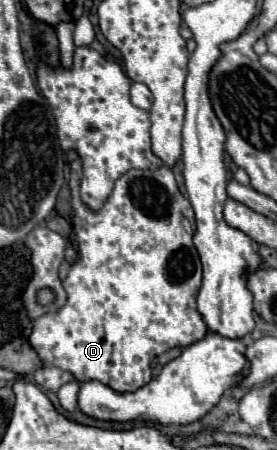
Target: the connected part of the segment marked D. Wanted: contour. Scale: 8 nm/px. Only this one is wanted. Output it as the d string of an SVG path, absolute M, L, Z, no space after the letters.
M74 160L70 164L70 182L68 184L70 184L70 190L72 190L72 210L74 210L74 216L76 216L76 218L72 218L72 224L74 224L74 232L76 232L76 238L78 238L78 260L72 264L72 268L70 268L70 272L64 280L64 288L68 292L68 302L58 312L50 312L50 314L44 314L44 316L34 320L29 342L36 348L36 352L40 354L40 358L46 366L56 366L56 368L68 370L80 382L98 380L98 382L110 386L116 392L134 392L140 386L144 386L146 382L150 382L150 378L152 378L150 360L152 358L156 358L158 354L162 354L166 350L172 350L172 348L186 348L188 344L194 344L208 334L208 328L206 328L204 320L200 318L200 314L196 310L196 294L200 290L202 266L200 266L198 252L192 244L192 236L182 226L182 206L188 206L188 202L180 194L178 186L174 188L174 174L168 166L160 166L158 170L128 170L126 174L122 174L116 180L116 186L114 186L112 194L108 196L108 200L104 202L104 206L98 212L90 210L80 200L80 180L82 180L82 160Z

